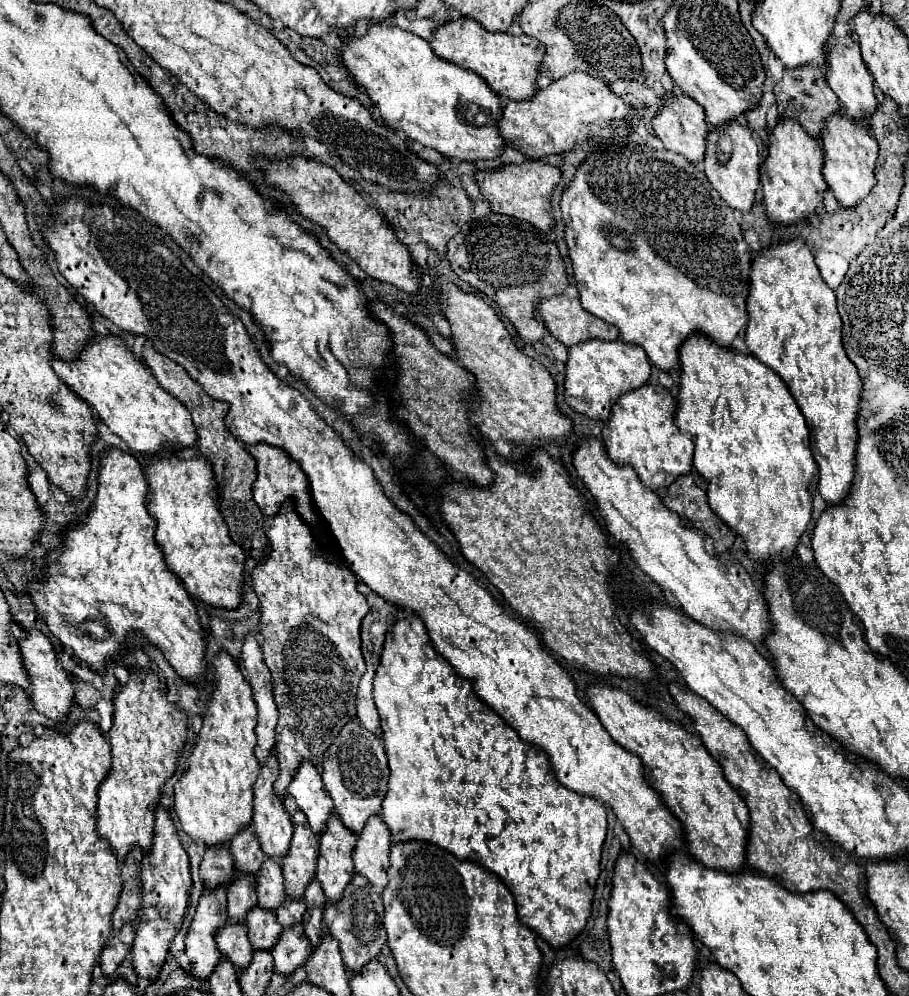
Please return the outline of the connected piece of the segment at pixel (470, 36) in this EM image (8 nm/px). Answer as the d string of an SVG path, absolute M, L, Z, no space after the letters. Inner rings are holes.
M462 17L458 21L446 21L438 25L428 43L436 57L474 71L502 99L530 99L532 91L536 91L534 81L538 77L540 59L544 57L544 45L538 39L528 35L514 37L508 33L492 33L480 27L480 23L474 23L474 19Z

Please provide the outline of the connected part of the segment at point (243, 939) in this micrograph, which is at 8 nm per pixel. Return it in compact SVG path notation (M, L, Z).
M226 923L216 935L216 943L222 957L226 957L238 971L252 963L252 947L248 941L248 927L244 923Z

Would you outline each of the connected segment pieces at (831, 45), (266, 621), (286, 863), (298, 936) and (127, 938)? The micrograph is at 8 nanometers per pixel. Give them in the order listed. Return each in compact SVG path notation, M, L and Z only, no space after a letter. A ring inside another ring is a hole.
M848 33L848 35L842 37L842 39L838 39L836 35L832 35L832 37L828 39L828 47L826 47L826 49L828 49L828 51L826 51L826 63L828 63L826 81L828 81L830 89L838 95L840 105L844 107L844 111L846 111L848 117L868 123L872 111L876 111L876 107L878 107L878 99L876 99L876 95L874 95L874 77L872 77L872 73L868 71L864 59L862 59L860 45L858 45L856 39Z
M286 501L278 515L268 517L264 531L270 539L270 555L252 571L252 583L260 599L260 647L272 675L270 683L280 713L276 727L276 757L280 763L280 775L274 783L274 793L284 801L288 797L288 785L300 763L308 761L314 767L322 767L324 753L336 741L340 729L354 719L356 689L366 671L360 651L360 623L370 607L366 597L356 591L356 577L352 571L344 571L334 559L332 549L318 541L314 529L308 527L308 523L304 523L294 511L294 503Z
M298 811L292 817L294 837L288 855L282 861L284 887L286 895L292 899L302 899L308 883L316 877L316 861L318 861L318 835L308 827L306 815Z
M288 927L284 935L280 935L280 943L272 949L274 969L280 975L292 975L296 967L304 965L312 955L312 945L304 935L304 927Z
M126 925L118 933L112 933L112 939L108 941L108 945L100 955L100 967L104 975L112 975L116 971L116 967L128 957L132 943L134 943L132 925Z

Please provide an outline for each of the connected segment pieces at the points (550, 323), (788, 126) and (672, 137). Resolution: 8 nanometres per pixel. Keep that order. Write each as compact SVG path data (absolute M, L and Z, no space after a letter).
M554 295L550 299L540 301L538 313L546 323L546 329L552 337L556 337L566 347L588 339L602 339L602 341L616 341L618 329L592 313L584 311L580 299Z
M778 119L776 127L770 129L768 157L758 169L766 213L772 223L796 223L816 213L818 205L822 207L822 195L826 191L826 181L822 177L822 159L824 151L820 141L808 135L796 119Z
M668 93L662 101L662 109L650 121L650 125L666 149L684 155L690 163L698 163L704 159L704 147L706 147L704 139L708 135L708 125L704 119L706 119L704 109L700 105L696 105L696 101L692 97L688 97L684 93L680 93L680 95Z

